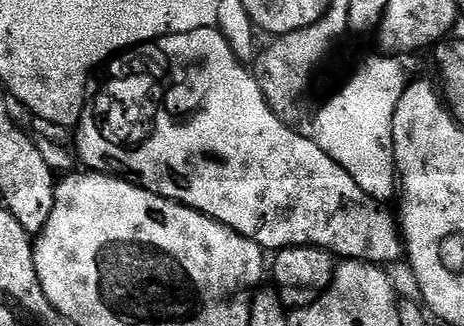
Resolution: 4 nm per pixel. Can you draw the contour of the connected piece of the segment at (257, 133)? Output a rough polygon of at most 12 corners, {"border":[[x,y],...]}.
{"border":[[218,28],[196,150],[137,183],[263,250],[389,266],[395,213],[268,106]]}

